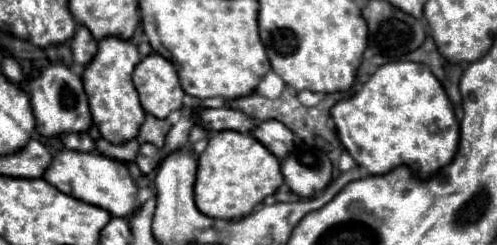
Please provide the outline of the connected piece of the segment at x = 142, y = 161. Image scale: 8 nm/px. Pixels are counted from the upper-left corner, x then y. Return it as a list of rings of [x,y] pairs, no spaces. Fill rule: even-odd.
[[[141,144],[135,162],[137,162],[137,166],[141,168],[143,174],[149,174],[149,172],[153,172],[159,166],[159,162],[161,162],[161,150],[155,148],[153,144]]]

